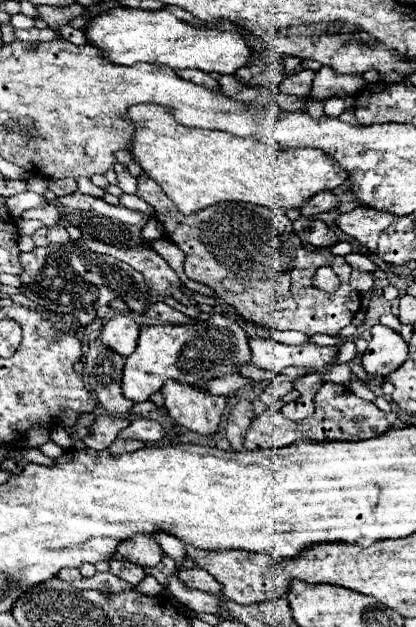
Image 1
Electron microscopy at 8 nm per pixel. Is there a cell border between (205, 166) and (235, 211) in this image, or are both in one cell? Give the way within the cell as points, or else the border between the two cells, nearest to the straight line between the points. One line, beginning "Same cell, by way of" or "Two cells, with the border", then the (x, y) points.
Two cells, with the border (190, 214), (223, 202), (244, 202), (275, 209)

